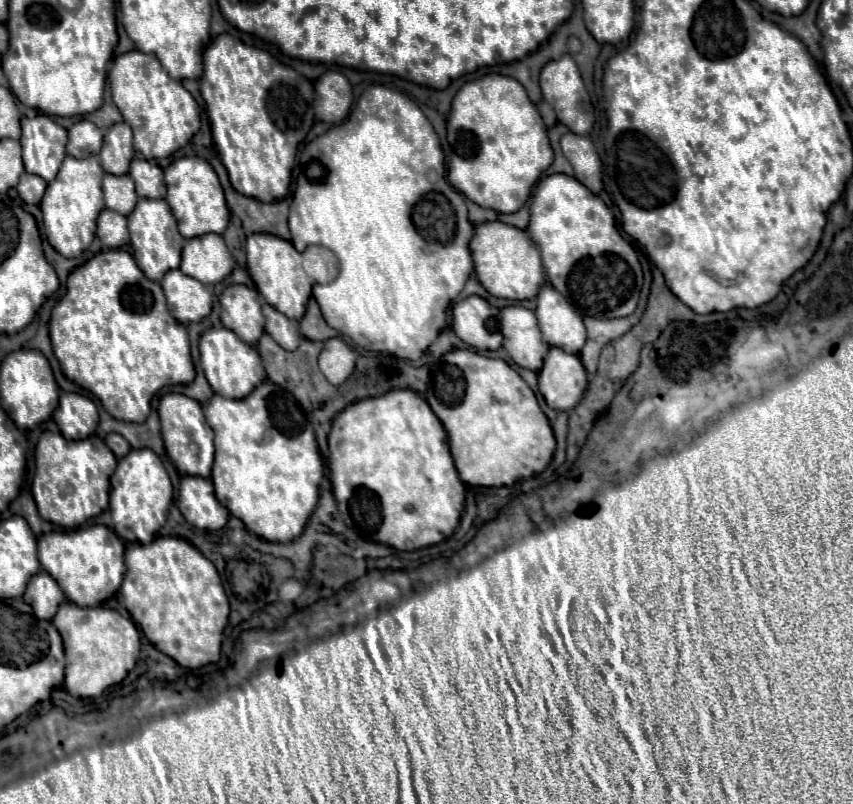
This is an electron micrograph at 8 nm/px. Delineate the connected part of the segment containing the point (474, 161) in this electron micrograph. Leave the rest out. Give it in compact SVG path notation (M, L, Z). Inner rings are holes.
M488 73L480 79L468 81L456 93L448 113L448 143L448 181L476 205L494 209L498 213L516 213L528 201L532 185L554 159L546 127L536 105L532 105L524 87L516 79L498 73Z

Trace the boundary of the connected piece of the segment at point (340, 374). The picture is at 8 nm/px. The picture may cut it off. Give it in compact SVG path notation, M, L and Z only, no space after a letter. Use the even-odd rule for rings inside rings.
M340 337L328 339L318 357L320 371L332 385L340 385L350 377L350 373L354 371L354 361L354 351Z

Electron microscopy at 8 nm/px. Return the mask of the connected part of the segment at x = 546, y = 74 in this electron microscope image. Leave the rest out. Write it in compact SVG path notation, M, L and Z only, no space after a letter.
M564 55L560 61L550 61L542 69L540 87L542 87L544 99L554 107L560 123L564 123L572 133L578 133L578 135L590 133L590 129L594 125L594 109L592 109L590 97L588 97L588 93L584 89L584 83L580 79L578 67L576 67L576 63L572 61L570 55Z

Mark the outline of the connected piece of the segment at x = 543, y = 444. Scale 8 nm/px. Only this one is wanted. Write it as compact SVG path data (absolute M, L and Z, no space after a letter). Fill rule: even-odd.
M468 349L448 351L446 355L442 355L440 365L434 371L430 387L426 391L426 401L446 427L456 471L460 479L468 485L476 487L512 485L520 477L528 479L536 473L542 473L554 455L556 441L550 421L542 413L528 383L502 359L490 359Z

